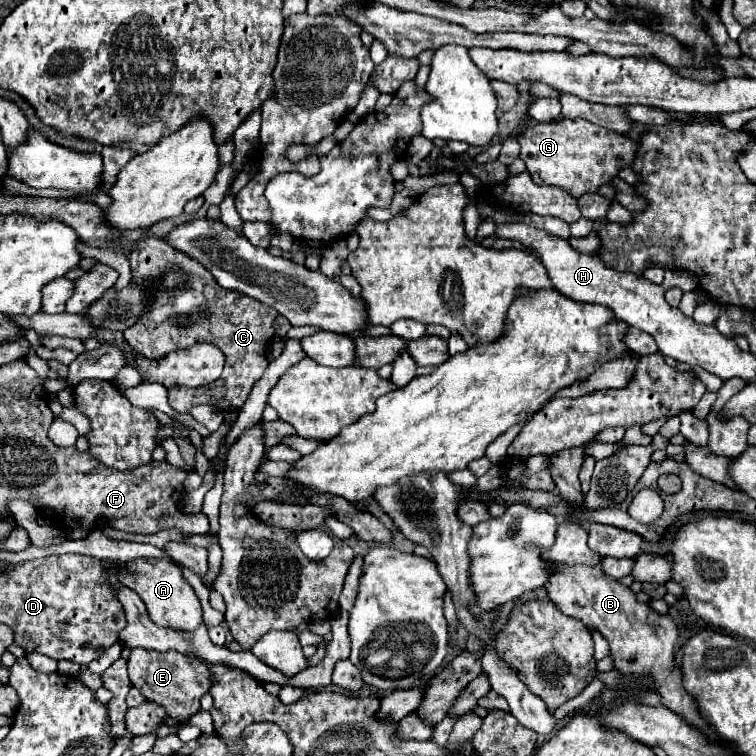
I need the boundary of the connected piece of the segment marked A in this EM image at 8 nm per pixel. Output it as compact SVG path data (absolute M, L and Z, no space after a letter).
M136 558L136 560L130 560L126 568L128 568L128 574L120 576L120 580L142 598L142 602L148 608L150 620L156 626L194 632L204 622L200 600L194 588L184 580L180 568L174 562L158 560L158 558Z

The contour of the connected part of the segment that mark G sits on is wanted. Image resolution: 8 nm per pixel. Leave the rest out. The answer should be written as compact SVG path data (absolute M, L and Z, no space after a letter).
M568 120L560 124L536 124L518 136L520 158L526 162L526 170L540 186L560 186L574 198L596 192L618 174L620 168L630 166L636 152L636 142L618 132L600 128L586 120Z

